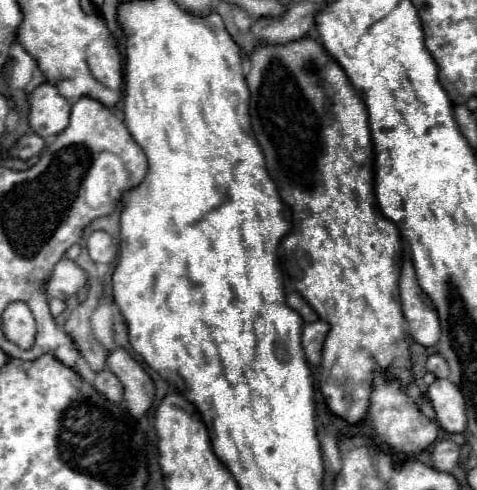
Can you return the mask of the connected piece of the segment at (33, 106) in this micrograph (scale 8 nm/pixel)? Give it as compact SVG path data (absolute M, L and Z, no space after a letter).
M41 84L29 96L29 126L45 140L57 136L69 124L71 102L65 100L55 86Z

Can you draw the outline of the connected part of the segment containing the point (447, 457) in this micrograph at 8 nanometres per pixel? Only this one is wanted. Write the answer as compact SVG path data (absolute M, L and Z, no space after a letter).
M441 440L441 442L435 444L431 460L433 460L437 470L451 472L459 462L459 446L451 440Z

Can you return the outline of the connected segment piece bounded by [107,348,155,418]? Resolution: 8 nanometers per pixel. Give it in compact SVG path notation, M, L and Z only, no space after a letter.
M115 348L107 354L107 368L121 380L125 388L125 406L131 416L141 418L149 410L155 396L151 376L125 348Z

